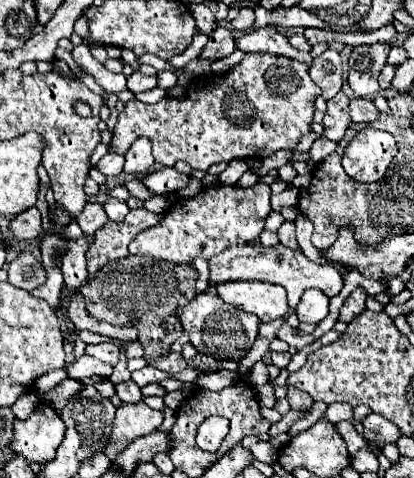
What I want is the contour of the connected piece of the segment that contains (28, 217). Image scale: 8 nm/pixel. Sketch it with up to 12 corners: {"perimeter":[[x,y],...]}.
{"perimeter":[[36,207],[10,221],[16,239],[36,239],[42,217]]}

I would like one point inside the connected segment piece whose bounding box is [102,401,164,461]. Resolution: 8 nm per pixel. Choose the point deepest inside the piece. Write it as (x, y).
(136, 420)

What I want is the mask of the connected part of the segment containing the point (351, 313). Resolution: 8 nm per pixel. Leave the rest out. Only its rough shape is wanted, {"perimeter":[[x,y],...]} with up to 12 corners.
{"perimeter":[[362,287],[346,297],[338,321],[350,323],[366,309]]}

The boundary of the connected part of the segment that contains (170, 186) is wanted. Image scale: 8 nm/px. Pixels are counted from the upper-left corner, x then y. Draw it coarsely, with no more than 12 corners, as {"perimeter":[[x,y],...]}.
{"perimeter":[[164,167],[142,179],[150,193],[176,193],[186,187],[186,173]]}

